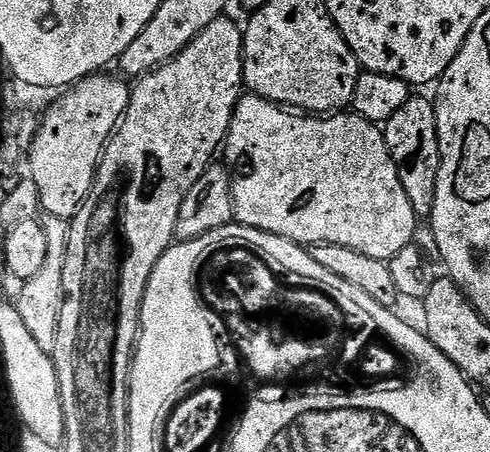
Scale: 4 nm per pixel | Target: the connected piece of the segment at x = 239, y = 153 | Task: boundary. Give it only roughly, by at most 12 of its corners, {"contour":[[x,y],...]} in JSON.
{"contour":[[255,93],[234,221],[387,263],[415,240],[386,134]]}

